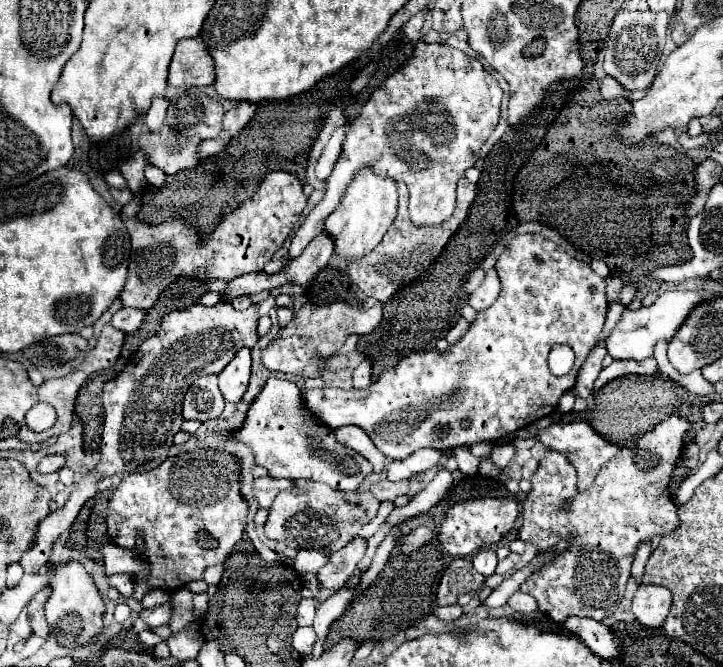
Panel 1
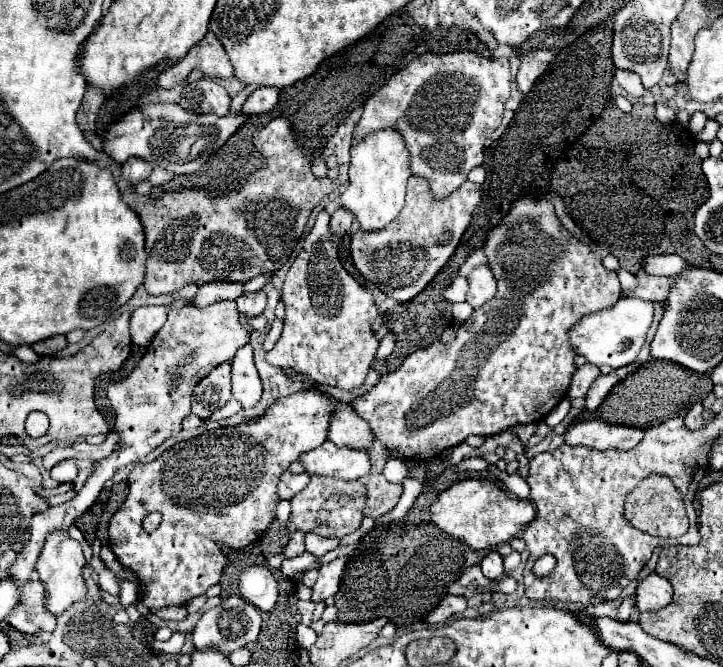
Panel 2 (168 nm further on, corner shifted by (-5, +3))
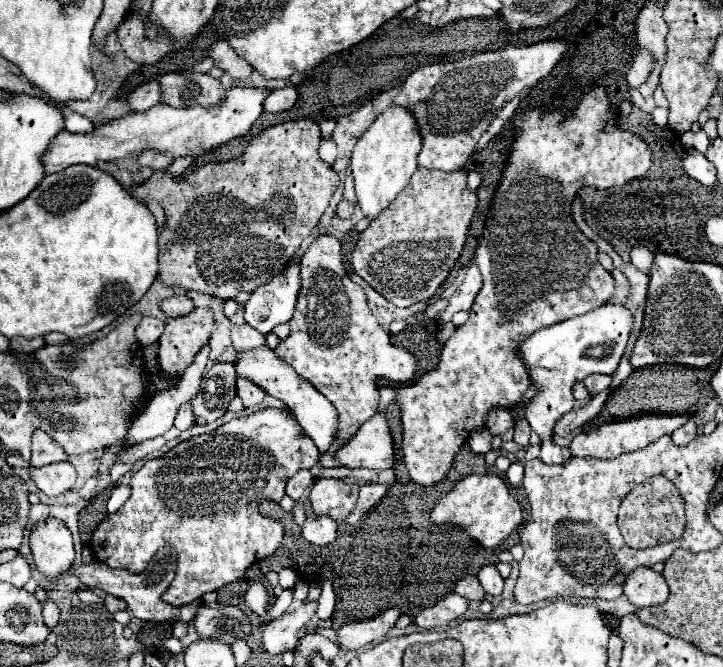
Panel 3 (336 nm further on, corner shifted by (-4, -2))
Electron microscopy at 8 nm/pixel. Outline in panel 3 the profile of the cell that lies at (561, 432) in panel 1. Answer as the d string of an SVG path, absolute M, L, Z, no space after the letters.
M639 415L639 417L633 417L633 419L625 419L625 421L601 425L601 427L591 429L591 431L581 431L581 433L577 433L573 437L569 449L577 457L615 459L621 453L629 453L629 451L637 451L637 449L647 447L649 443L657 441L661 435L671 435L687 419L689 419L689 415Z

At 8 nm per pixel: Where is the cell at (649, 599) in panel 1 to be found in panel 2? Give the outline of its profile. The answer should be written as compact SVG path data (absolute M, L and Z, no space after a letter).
M648 574L646 578L638 580L636 586L636 606L640 612L644 610L660 610L664 606L668 606L672 600L672 584L654 574Z

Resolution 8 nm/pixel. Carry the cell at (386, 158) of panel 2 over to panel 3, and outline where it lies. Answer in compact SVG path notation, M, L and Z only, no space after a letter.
M391 105L361 135L351 155L351 171L355 179L357 205L361 207L365 217L377 219L401 193L401 189L409 185L409 177L417 169L419 151L421 151L421 135L417 131L413 115L409 115L409 111L405 111L403 107Z

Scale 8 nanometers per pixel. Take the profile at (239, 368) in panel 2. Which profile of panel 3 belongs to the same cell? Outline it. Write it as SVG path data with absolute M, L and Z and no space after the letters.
M237 377L237 397L245 407L257 407L263 401L265 391L261 391L261 387L257 387L253 381Z

